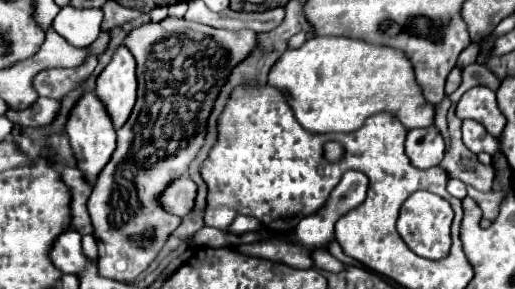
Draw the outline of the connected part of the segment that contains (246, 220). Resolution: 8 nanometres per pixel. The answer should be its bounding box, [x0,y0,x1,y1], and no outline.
[231,217,261,235]

